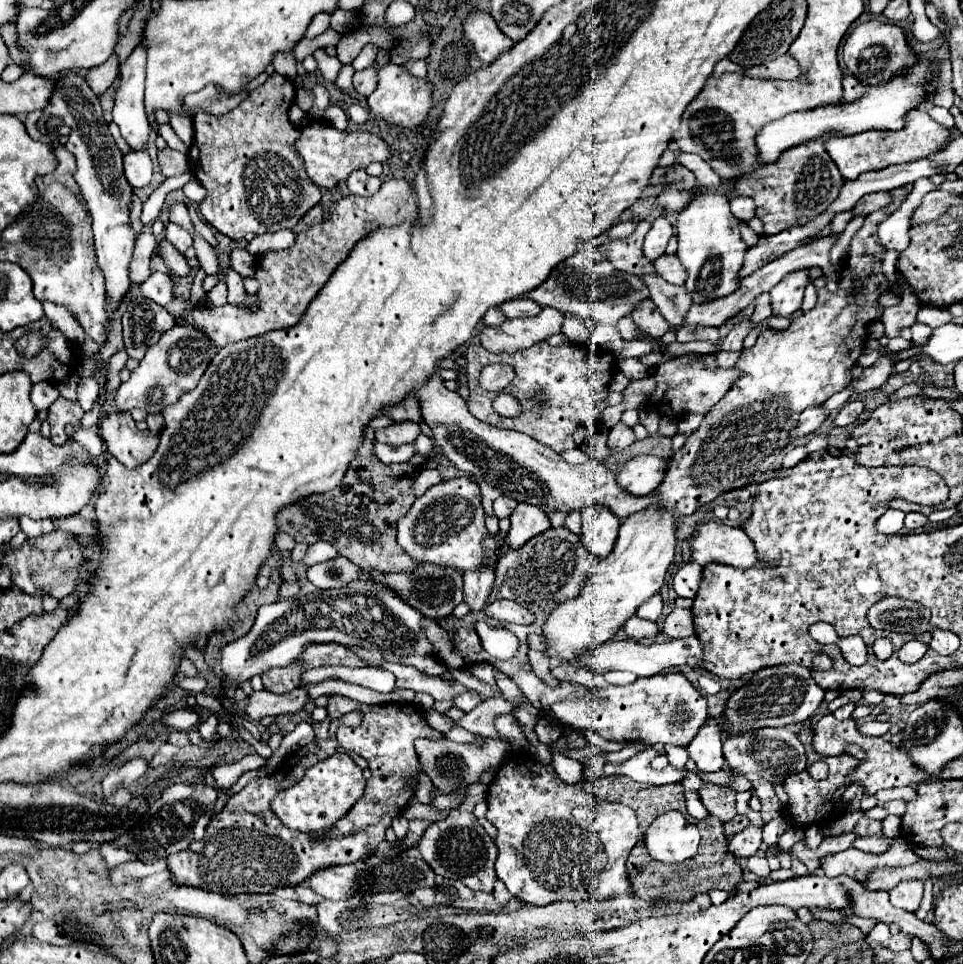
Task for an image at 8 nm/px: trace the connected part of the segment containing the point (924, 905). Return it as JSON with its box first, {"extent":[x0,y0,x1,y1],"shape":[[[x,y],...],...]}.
{"extent":[915,878,934,921],"shape":[[[929,878],[924,884],[923,898],[920,907],[915,913],[918,919],[922,921],[924,920],[924,918],[927,916],[928,912],[932,908],[933,901],[934,901],[933,880]]]}

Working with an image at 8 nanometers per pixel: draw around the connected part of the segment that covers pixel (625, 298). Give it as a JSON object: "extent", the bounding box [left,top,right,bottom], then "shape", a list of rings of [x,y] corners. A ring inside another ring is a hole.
{"extent":[527,253,649,325],"shape":[[[577,253],[565,261],[561,261],[551,275],[547,277],[545,283],[535,287],[533,291],[527,293],[529,299],[537,301],[541,307],[555,307],[557,311],[565,313],[575,313],[579,317],[591,317],[599,323],[611,323],[615,325],[621,317],[629,315],[641,299],[649,295],[647,287],[637,279],[629,275],[615,275],[615,277],[603,277],[597,279],[585,271],[579,271],[579,261]]]}

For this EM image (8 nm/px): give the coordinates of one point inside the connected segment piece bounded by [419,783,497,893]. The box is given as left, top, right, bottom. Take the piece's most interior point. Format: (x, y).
(459, 843)

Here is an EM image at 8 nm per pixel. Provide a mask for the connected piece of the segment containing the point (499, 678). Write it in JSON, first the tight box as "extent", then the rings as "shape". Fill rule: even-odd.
{"extent":[495,671,525,707],"shape":[[[497,671],[497,675],[495,675],[495,683],[497,683],[497,687],[503,691],[503,695],[507,697],[507,701],[511,701],[515,707],[521,705],[521,701],[525,701],[525,697],[523,697],[523,693],[519,691],[519,687],[517,687],[511,679],[507,679],[505,673]]]}

